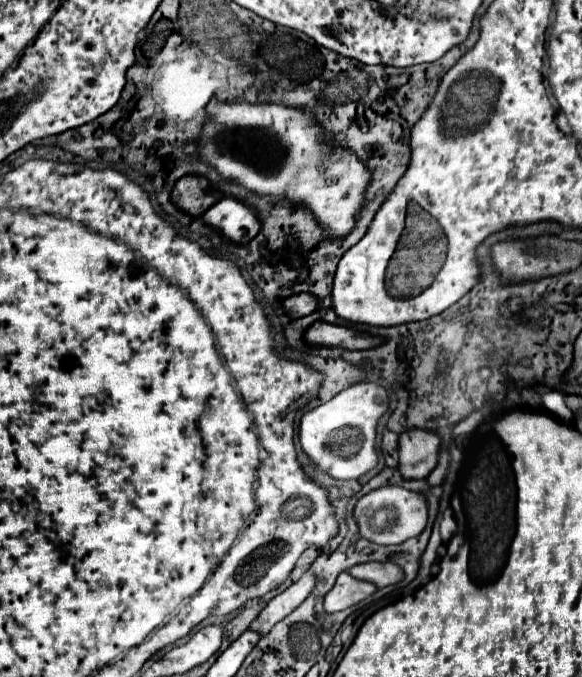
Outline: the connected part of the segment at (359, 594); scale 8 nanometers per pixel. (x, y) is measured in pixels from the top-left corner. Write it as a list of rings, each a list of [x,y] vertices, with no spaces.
[[[345,571],[345,573],[341,573],[337,577],[335,587],[327,593],[327,597],[325,597],[325,609],[327,609],[327,613],[343,611],[343,609],[347,609],[347,607],[351,607],[351,605],[367,599],[375,591],[377,591],[377,587],[373,583],[355,579],[355,577],[351,577]]]

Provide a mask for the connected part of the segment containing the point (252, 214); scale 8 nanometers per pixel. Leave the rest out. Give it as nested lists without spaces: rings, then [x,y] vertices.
[[[223,197],[203,215],[203,221],[235,243],[249,243],[261,229],[257,211],[235,197]]]

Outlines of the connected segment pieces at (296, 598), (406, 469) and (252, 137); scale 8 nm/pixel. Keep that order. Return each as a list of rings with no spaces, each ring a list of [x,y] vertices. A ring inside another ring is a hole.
[[[311,571],[303,573],[303,577],[297,583],[293,583],[289,589],[275,595],[267,603],[267,607],[259,613],[259,617],[251,623],[249,629],[259,631],[261,635],[265,635],[269,629],[273,629],[275,623],[279,623],[291,611],[295,611],[307,599],[307,595],[311,595],[313,587],[315,587],[315,573],[311,573]]]
[[[411,429],[399,437],[399,471],[405,479],[425,479],[437,465],[441,437],[431,429]]]
[[[215,99],[209,103],[207,113],[209,121],[205,123],[203,137],[197,143],[201,161],[213,163],[225,179],[233,179],[235,183],[259,195],[275,195],[283,201],[303,203],[315,213],[317,221],[331,237],[349,235],[349,231],[355,227],[355,217],[365,201],[365,189],[371,181],[371,171],[357,159],[351,149],[331,147],[319,141],[321,127],[317,125],[313,113],[273,103],[221,103]]]

